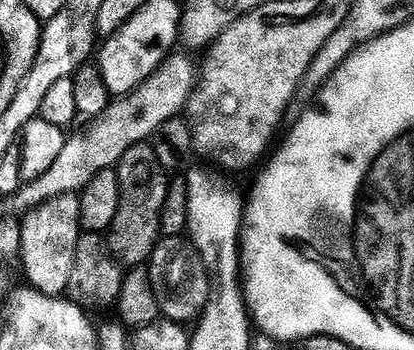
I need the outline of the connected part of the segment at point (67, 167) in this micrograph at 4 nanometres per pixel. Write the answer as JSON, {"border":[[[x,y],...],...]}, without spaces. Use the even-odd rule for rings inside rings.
{"border":[[[174,56],[163,62],[159,70],[131,94],[115,97],[107,109],[89,123],[91,126],[87,130],[78,132],[78,142],[74,142],[66,154],[60,152],[52,168],[48,168],[48,172],[25,187],[28,203],[38,203],[40,199],[46,198],[46,194],[54,194],[54,190],[70,190],[70,186],[81,186],[84,189],[97,173],[104,169],[115,169],[121,157],[133,145],[153,139],[153,134],[157,135],[166,121],[179,117],[194,92],[196,66],[176,58]]]}

